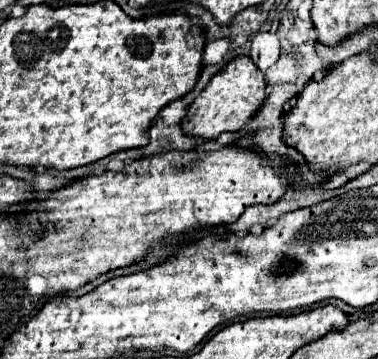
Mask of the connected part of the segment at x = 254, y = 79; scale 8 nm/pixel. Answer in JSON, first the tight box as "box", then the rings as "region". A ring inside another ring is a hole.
{"box":[181,56,265,140],"region":[[[237,56],[227,62],[207,84],[207,88],[193,100],[187,108],[185,118],[181,120],[181,128],[187,136],[201,136],[205,140],[213,140],[223,132],[237,132],[245,126],[245,122],[259,110],[265,100],[265,76],[249,56]],[[261,80],[263,80],[263,96],[261,96]]]}

